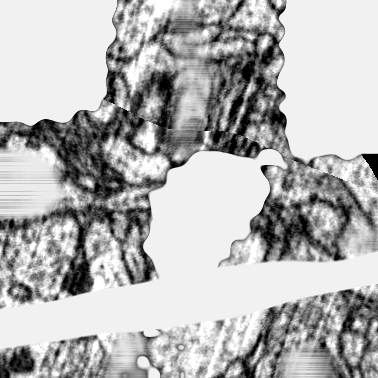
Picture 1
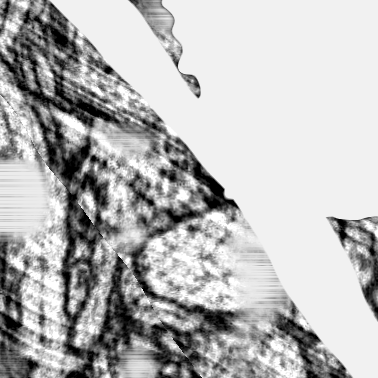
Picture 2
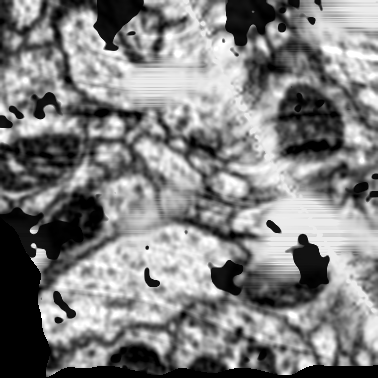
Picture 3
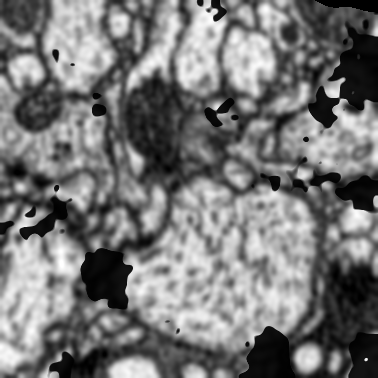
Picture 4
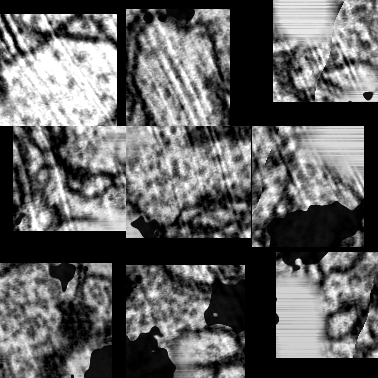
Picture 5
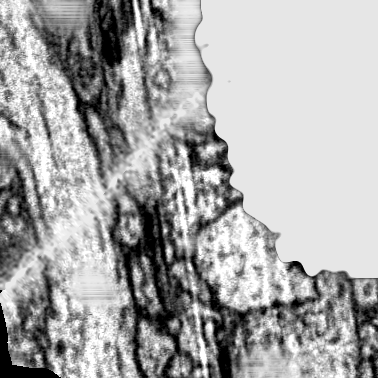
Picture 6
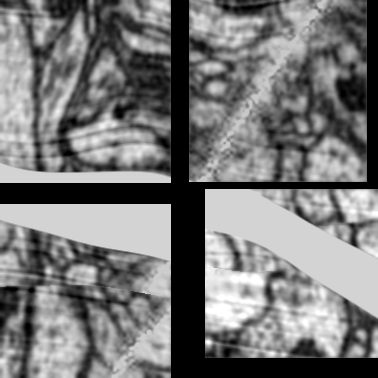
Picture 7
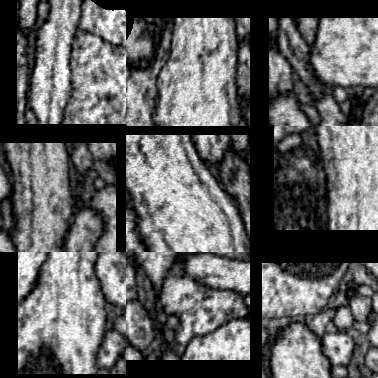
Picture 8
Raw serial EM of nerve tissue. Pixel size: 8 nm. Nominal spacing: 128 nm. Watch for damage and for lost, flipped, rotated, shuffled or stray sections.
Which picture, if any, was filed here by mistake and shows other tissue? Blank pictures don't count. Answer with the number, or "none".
4

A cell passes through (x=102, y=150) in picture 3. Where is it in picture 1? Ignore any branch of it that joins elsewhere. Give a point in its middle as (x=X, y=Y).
(x=121, y=224)

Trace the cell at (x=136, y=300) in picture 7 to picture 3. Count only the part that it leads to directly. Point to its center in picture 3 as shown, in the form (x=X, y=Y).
(x=173, y=204)

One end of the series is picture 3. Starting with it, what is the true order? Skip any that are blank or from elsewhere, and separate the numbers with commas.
3, 5, 1, 7, 8, 6, 2

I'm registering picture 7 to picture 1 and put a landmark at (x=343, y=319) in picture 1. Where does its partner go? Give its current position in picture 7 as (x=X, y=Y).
(x=335, y=322)

